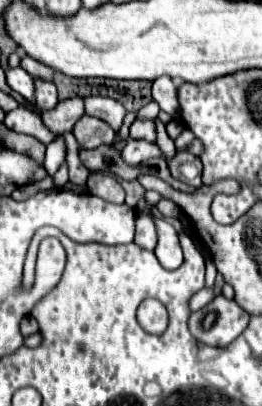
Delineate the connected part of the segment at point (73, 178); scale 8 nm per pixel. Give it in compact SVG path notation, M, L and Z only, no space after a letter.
M72 132L64 133L64 139L67 146L66 162L69 168L69 181L78 186L85 186L90 171L82 164L79 156L79 145Z

